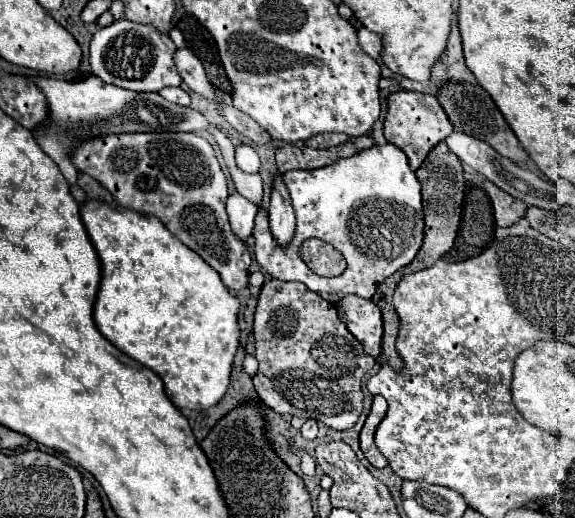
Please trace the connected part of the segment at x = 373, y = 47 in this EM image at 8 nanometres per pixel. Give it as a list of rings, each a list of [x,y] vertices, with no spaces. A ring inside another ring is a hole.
[[[360,28],[360,30],[358,30],[358,42],[360,42],[362,50],[364,50],[368,56],[372,56],[374,60],[380,58],[380,48],[382,48],[382,44],[384,44],[384,40],[380,38],[380,34],[372,34],[372,32]]]

